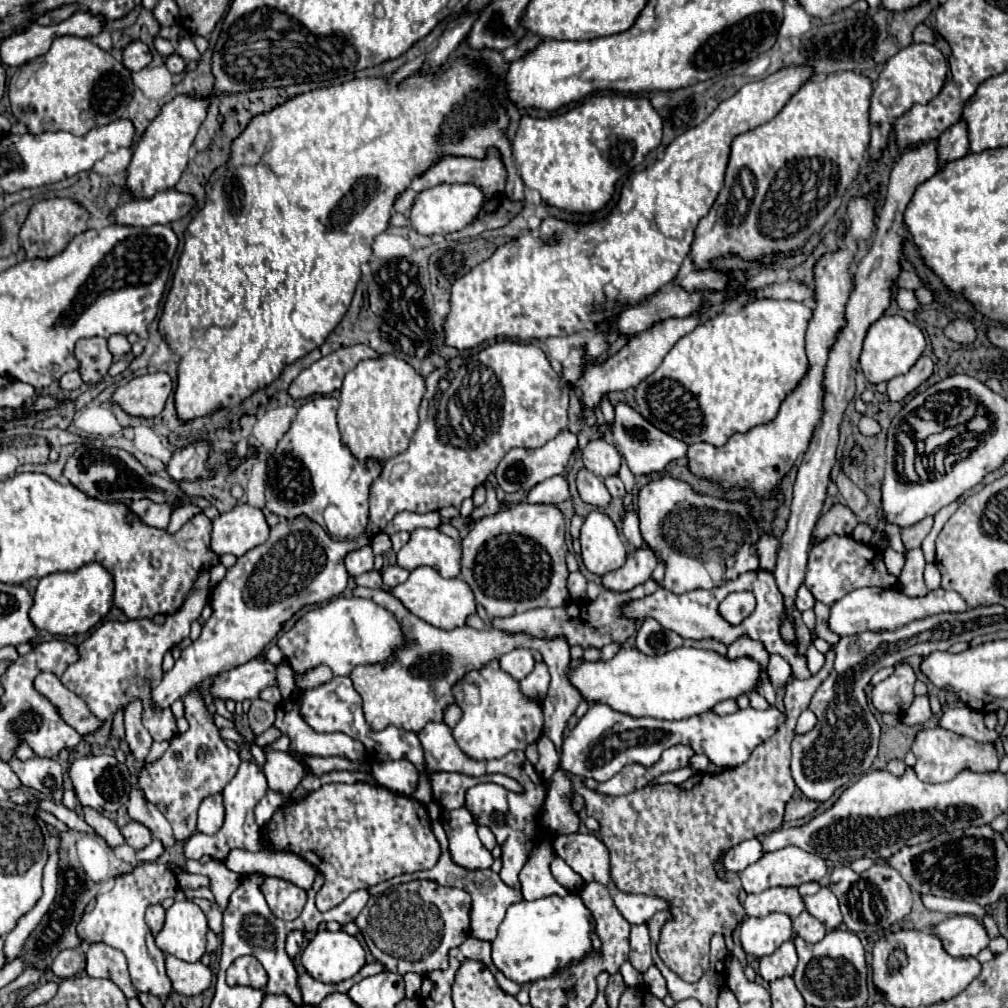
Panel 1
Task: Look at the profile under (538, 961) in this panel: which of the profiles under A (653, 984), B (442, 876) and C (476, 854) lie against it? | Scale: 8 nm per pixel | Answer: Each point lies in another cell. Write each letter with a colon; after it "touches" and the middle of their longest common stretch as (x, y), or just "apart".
A: apart
B: touches (503, 919)
C: apart

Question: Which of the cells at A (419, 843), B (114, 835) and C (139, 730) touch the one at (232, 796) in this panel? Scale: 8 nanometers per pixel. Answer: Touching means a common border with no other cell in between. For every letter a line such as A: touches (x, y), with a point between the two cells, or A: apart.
A: touches (264, 839)
B: apart
C: apart

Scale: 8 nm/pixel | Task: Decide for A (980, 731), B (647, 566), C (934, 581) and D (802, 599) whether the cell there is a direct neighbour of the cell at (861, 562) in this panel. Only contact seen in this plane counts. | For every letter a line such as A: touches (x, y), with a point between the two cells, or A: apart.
A: apart
B: apart
C: apart
D: touches (810, 592)

